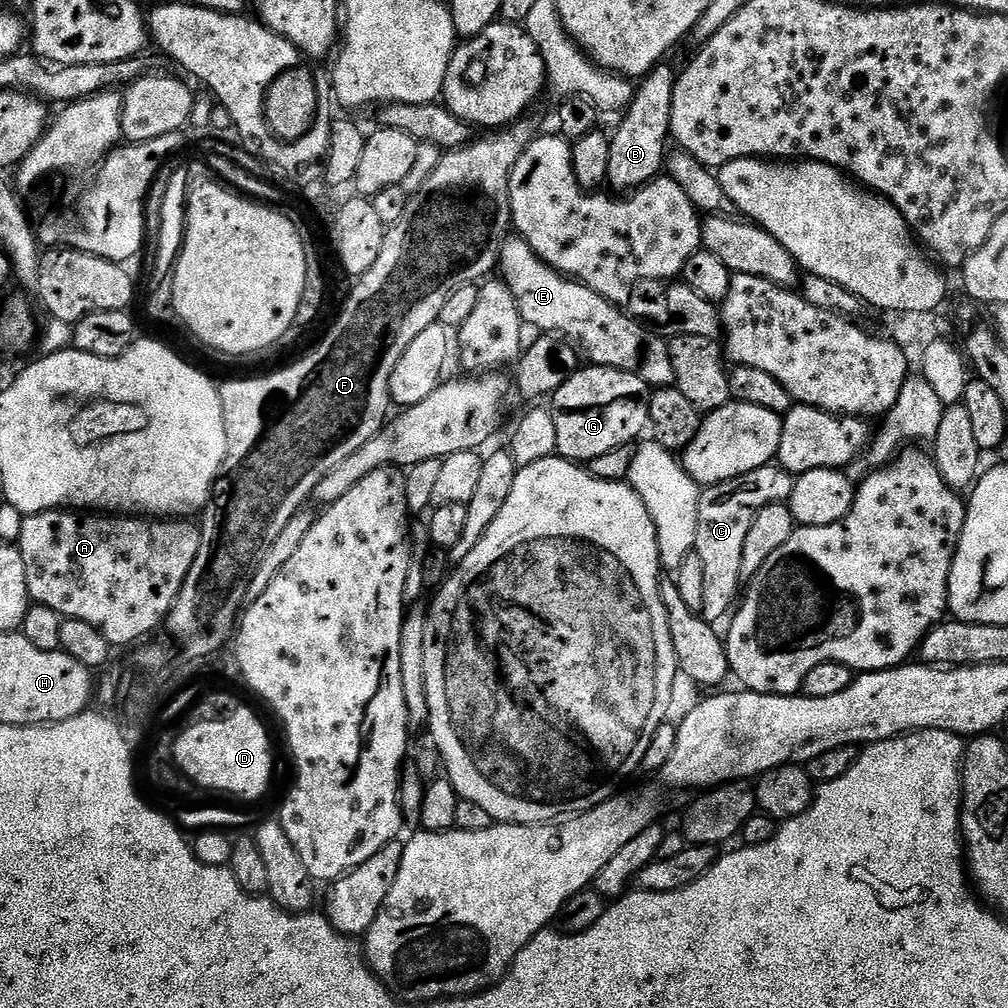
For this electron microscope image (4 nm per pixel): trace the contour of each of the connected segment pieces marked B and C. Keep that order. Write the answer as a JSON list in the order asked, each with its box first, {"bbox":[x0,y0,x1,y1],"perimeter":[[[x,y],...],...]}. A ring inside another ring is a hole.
[{"bbox":[606,62,677,194],"perimeter":[[[664,62],[657,64],[639,81],[632,103],[619,117],[616,133],[611,133],[610,170],[606,184],[609,189],[613,188],[613,193],[631,194],[665,171],[672,126],[672,95],[677,77],[677,73],[671,72],[666,65]]]},{"bbox":[694,463,793,625],"perimeter":[[[771,463],[758,470],[750,470],[750,474],[742,474],[701,491],[694,555],[702,558],[704,600],[699,615],[703,616],[707,624],[719,625],[719,620],[733,611],[742,592],[742,549],[746,543],[746,534],[750,526],[754,526],[758,510],[771,504],[787,502],[792,493],[793,479],[793,473]]]}]

